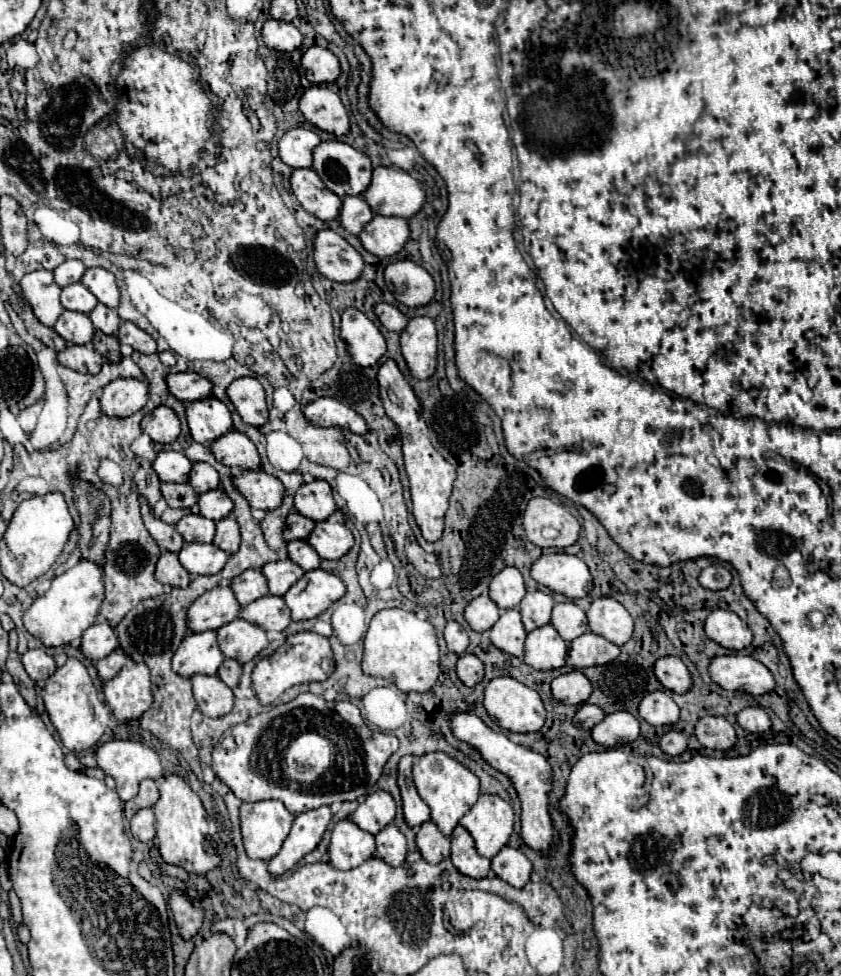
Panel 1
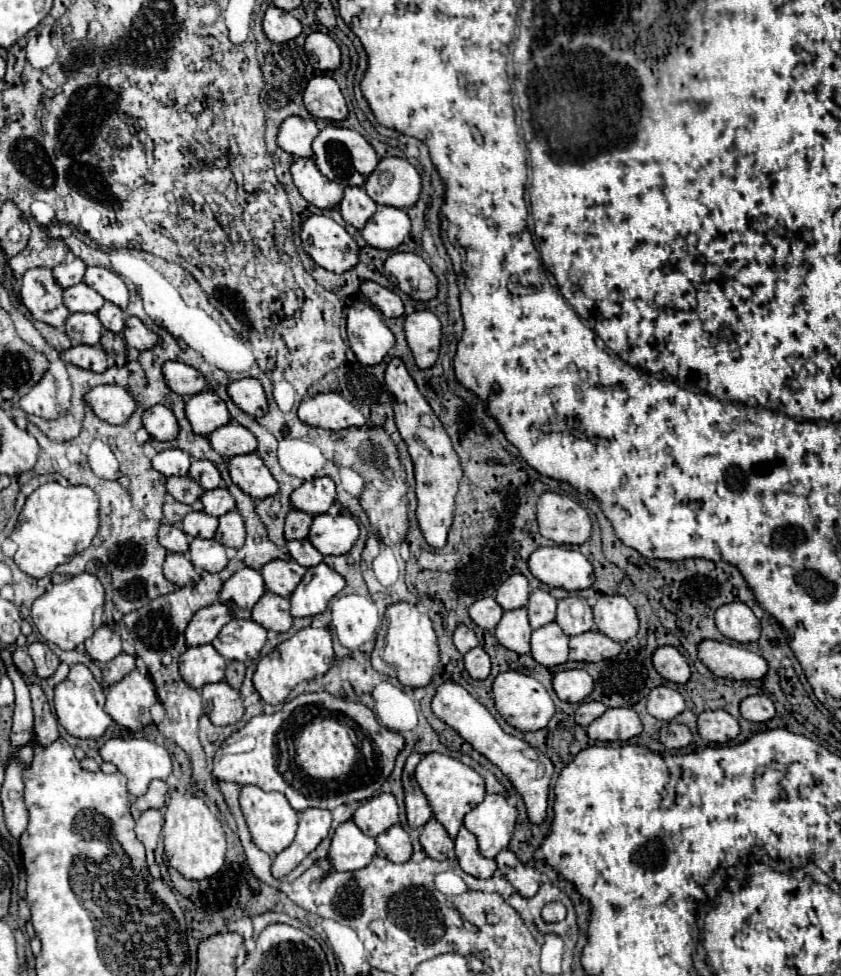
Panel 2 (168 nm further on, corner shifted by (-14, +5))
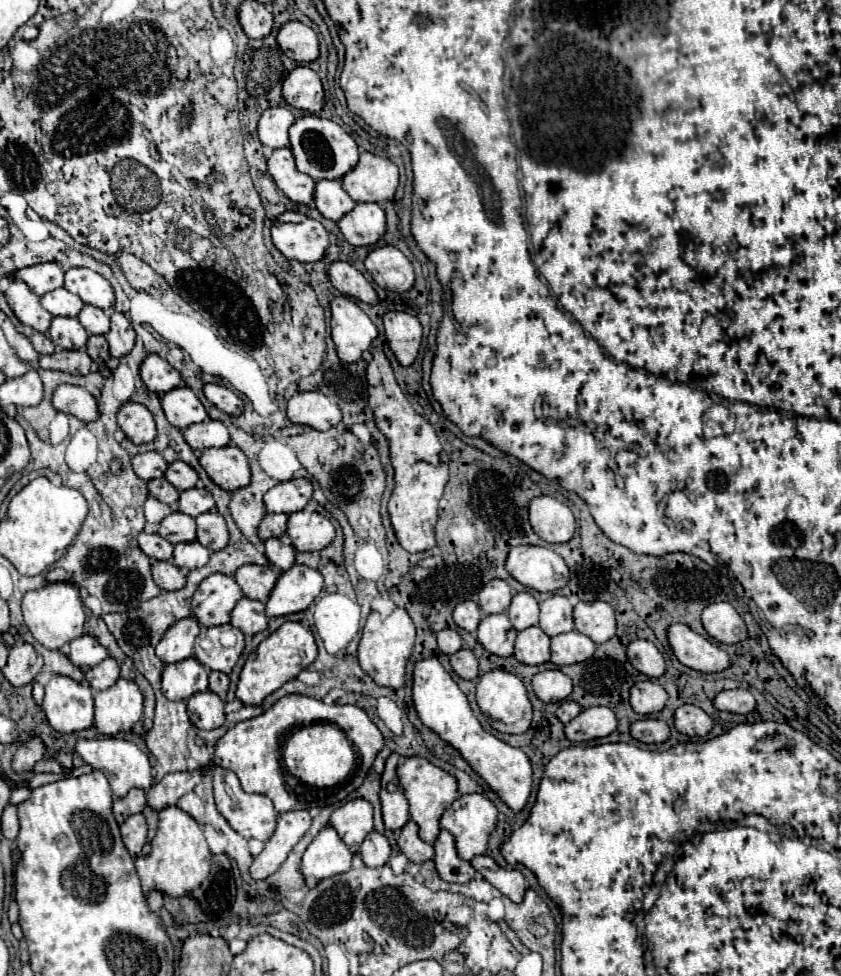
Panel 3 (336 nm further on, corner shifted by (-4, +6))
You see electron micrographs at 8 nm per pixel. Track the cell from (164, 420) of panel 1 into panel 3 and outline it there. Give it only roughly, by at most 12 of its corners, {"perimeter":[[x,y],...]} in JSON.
{"perimeter":[[125,402],[117,424],[133,444],[153,442],[155,420],[143,404]]}

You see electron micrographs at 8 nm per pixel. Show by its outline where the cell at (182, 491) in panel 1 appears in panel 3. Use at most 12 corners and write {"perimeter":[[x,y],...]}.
{"perimeter":[[165,478],[149,480],[147,490],[165,504],[179,500],[179,490]]}

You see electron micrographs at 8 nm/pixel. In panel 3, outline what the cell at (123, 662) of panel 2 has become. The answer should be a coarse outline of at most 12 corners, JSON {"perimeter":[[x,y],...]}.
{"perimeter":[[105,658],[85,670],[93,690],[107,690],[119,680],[119,664]]}

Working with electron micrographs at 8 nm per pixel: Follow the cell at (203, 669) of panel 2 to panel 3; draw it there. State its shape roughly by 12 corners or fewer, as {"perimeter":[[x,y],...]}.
{"perimeter":[[195,658],[167,664],[161,692],[187,700],[207,690],[207,670]]}

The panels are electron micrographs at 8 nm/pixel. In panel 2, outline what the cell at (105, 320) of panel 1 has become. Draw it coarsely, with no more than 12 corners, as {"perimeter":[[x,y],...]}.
{"perimeter":[[111,301],[97,311],[103,327],[125,329],[125,313]]}

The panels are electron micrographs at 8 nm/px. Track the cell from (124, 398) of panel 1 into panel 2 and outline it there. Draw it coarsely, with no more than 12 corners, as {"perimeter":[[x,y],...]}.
{"perimeter":[[99,385],[85,395],[95,415],[125,423],[137,399],[119,385]]}

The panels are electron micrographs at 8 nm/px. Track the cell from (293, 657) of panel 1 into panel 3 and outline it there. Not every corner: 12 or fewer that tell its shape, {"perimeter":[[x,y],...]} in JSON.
{"perimeter":[[283,622],[247,656],[235,694],[245,706],[317,658],[311,630]]}

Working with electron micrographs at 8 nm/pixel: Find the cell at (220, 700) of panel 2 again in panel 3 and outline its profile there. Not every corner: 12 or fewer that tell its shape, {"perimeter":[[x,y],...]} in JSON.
{"perimeter":[[197,692],[187,700],[193,726],[219,728],[225,704],[213,692]]}

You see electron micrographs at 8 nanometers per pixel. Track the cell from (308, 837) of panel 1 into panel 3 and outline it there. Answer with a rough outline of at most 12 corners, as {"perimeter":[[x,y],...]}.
{"perimeter":[[307,810],[283,812],[255,856],[253,880],[271,876],[309,830]]}

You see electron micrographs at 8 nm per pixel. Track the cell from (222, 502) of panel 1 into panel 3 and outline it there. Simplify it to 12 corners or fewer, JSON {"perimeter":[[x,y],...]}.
{"perimeter":[[205,488],[179,494],[179,512],[197,518],[215,508]]}

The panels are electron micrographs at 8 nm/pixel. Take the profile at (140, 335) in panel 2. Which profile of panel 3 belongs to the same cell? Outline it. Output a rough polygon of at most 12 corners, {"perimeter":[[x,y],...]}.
{"perimeter":[[121,312],[111,314],[107,332],[111,358],[133,350],[135,330]]}

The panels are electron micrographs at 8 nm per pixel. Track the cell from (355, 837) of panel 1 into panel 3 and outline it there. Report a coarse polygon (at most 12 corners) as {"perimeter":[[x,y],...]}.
{"perimeter":[[325,826],[299,864],[305,880],[347,872],[353,850]]}

